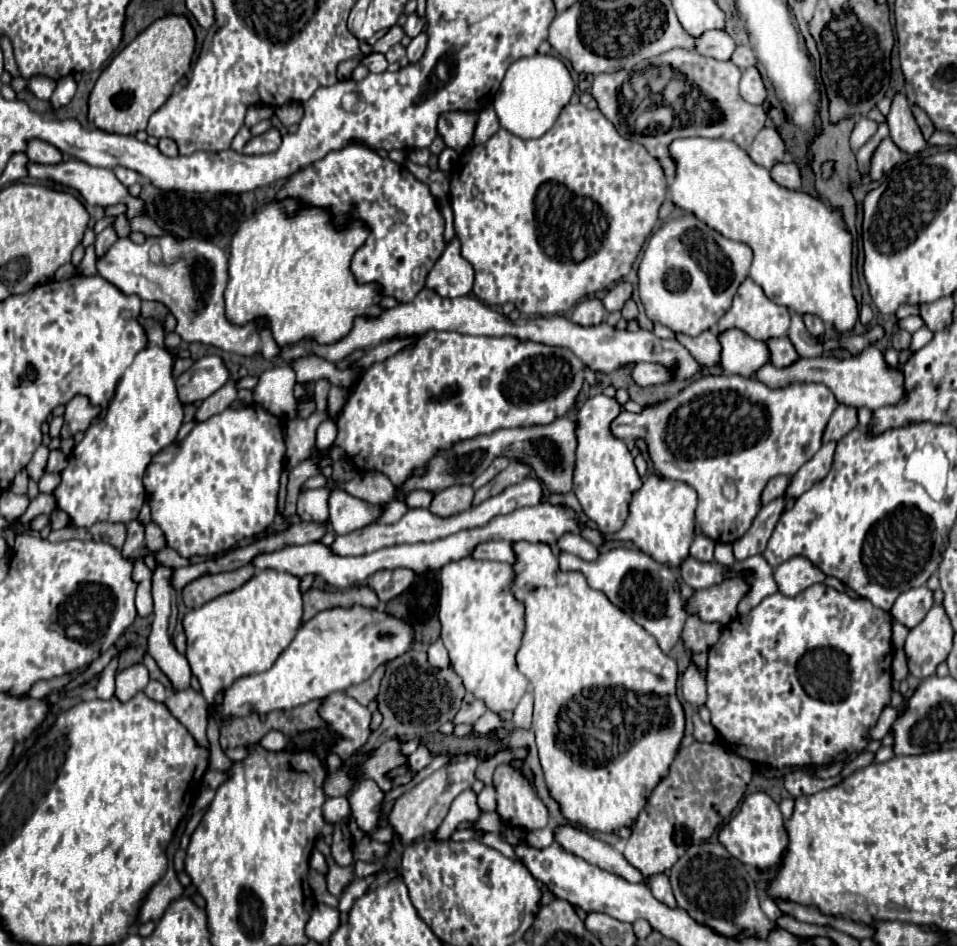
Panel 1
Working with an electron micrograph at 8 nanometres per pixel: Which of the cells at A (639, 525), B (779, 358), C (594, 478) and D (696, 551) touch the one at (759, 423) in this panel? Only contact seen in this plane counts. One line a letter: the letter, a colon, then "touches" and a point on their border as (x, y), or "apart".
A: touches (685, 483)
B: apart
C: touches (611, 428)
D: touches (707, 536)

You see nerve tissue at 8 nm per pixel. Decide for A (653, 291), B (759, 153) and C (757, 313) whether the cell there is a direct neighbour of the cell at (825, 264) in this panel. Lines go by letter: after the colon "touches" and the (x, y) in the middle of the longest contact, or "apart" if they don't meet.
A: touches (724, 236)
B: touches (755, 162)
C: touches (767, 296)

